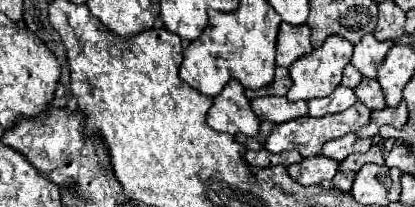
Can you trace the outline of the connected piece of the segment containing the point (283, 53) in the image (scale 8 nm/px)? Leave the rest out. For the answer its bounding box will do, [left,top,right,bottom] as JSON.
[276,23,312,67]

